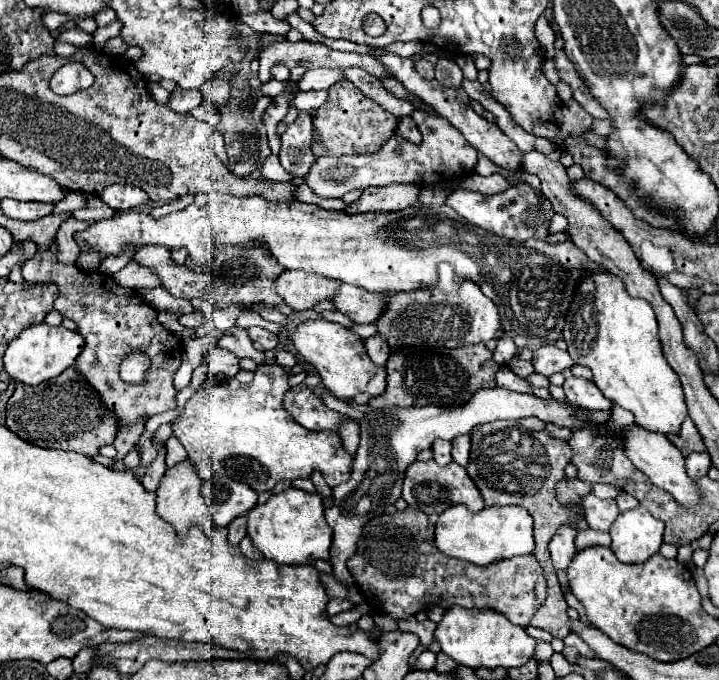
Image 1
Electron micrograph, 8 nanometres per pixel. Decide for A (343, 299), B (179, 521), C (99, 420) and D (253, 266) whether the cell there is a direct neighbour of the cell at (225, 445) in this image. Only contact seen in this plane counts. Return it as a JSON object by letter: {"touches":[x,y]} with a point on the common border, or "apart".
{"A":"apart","B":{"touches":[195,469]},"C":"apart","D":"apart"}

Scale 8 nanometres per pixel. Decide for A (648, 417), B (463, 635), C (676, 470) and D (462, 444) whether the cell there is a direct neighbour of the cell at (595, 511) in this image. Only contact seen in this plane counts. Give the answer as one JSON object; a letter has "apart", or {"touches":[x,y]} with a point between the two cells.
{"A":"apart","B":"apart","C":"apart","D":"apart"}

